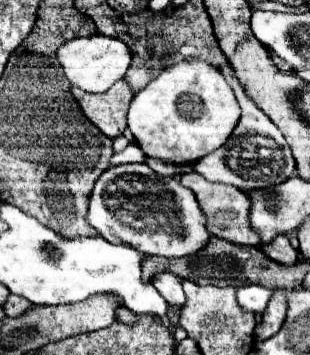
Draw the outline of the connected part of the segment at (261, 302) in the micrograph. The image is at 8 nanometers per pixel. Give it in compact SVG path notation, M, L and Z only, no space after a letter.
M257 284L240 286L238 288L238 304L250 312L264 312L273 291L273 289Z

